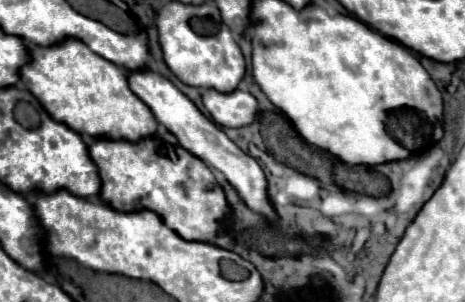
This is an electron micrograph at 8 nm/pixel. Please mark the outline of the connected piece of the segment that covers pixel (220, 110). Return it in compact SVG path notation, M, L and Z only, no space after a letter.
M210 88L202 92L202 104L210 112L214 122L224 128L248 126L258 114L258 102L246 90L234 90L222 94Z

